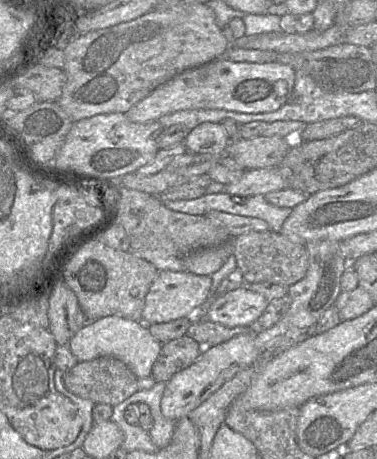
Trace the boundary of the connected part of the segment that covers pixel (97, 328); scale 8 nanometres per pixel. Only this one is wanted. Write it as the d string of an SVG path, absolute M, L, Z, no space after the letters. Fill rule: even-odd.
M112 315L86 323L69 341L72 354L78 362L91 361L98 357L116 357L122 360L137 378L152 375L152 367L159 356L161 344L142 321L134 321Z

